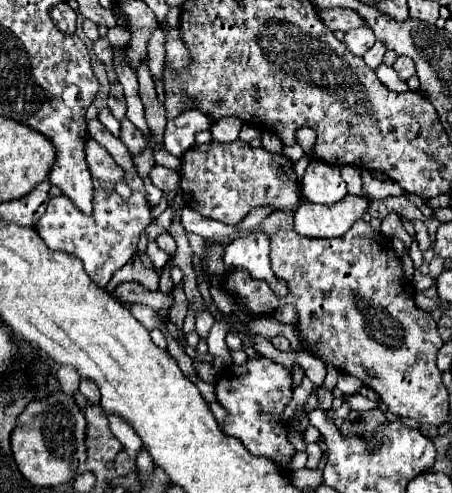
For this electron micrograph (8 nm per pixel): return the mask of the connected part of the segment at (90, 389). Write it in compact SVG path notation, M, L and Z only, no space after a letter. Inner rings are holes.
M82 378L80 380L80 392L92 402L92 404L98 404L100 402L100 392L98 392L98 386L92 382L92 380L86 380Z

